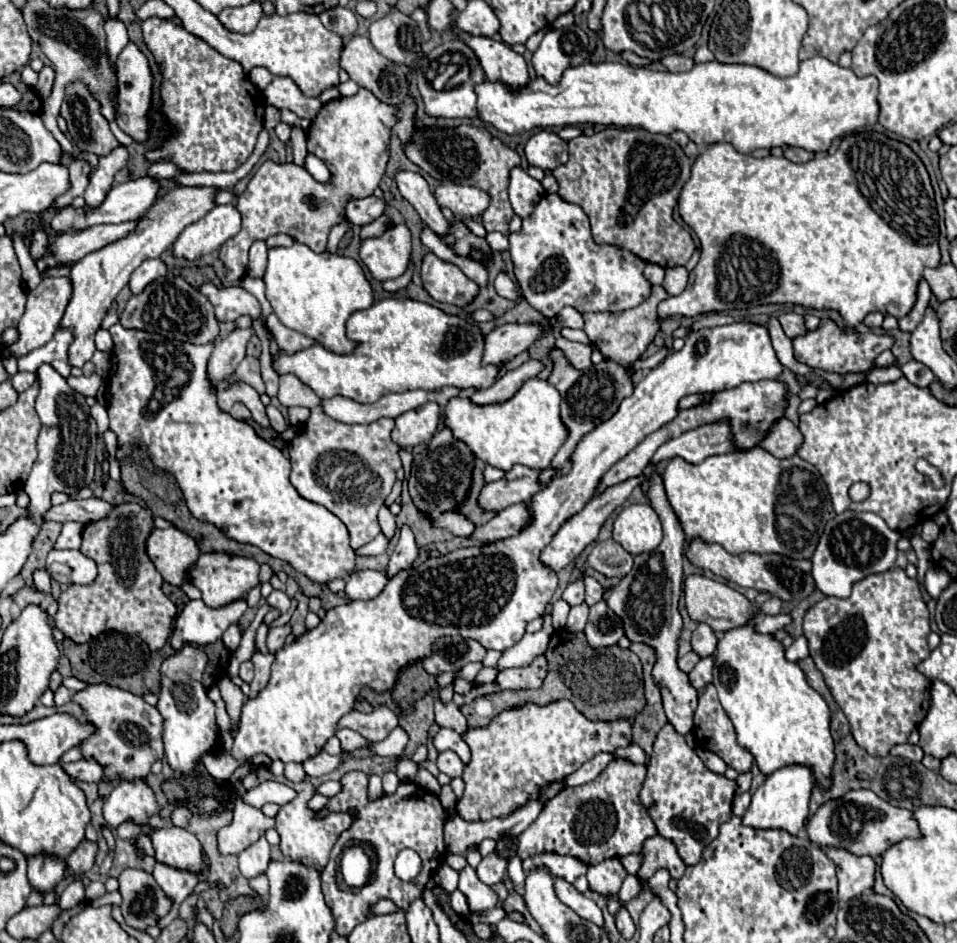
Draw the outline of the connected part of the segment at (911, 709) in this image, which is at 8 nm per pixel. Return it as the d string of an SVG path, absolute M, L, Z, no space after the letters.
M892 568L880 574L870 574L860 582L854 582L848 598L824 598L816 602L804 614L804 636L796 638L786 648L786 658L798 662L810 656L816 668L824 674L824 680L850 722L850 730L860 748L872 756L886 756L894 744L906 742L910 732L918 728L930 706L930 680L914 666L928 654L926 636L930 632L930 616L920 592L920 582L908 578L902 568Z

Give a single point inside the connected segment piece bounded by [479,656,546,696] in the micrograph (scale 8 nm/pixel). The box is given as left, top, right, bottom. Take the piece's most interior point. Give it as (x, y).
(530, 677)

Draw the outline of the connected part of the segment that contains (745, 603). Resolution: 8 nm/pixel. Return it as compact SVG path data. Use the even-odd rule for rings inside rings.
M690 574L684 578L684 598L686 598L686 608L690 618L694 622L706 622L716 634L742 626L756 614L750 600L744 598L740 592L700 574Z

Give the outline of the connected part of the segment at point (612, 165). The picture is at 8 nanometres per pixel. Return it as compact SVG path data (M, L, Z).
M604 128L594 136L578 136L568 144L570 160L556 168L552 174L558 180L560 198L578 204L588 214L594 242L618 246L662 268L684 266L696 250L692 236L672 216L678 194L690 178L692 160L684 154L684 150L670 136L650 134L640 128Z

